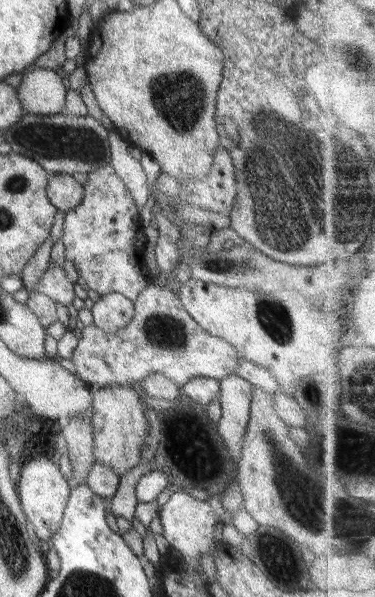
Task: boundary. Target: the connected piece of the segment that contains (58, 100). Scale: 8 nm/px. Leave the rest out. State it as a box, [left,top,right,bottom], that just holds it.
[17,67,67,115]

